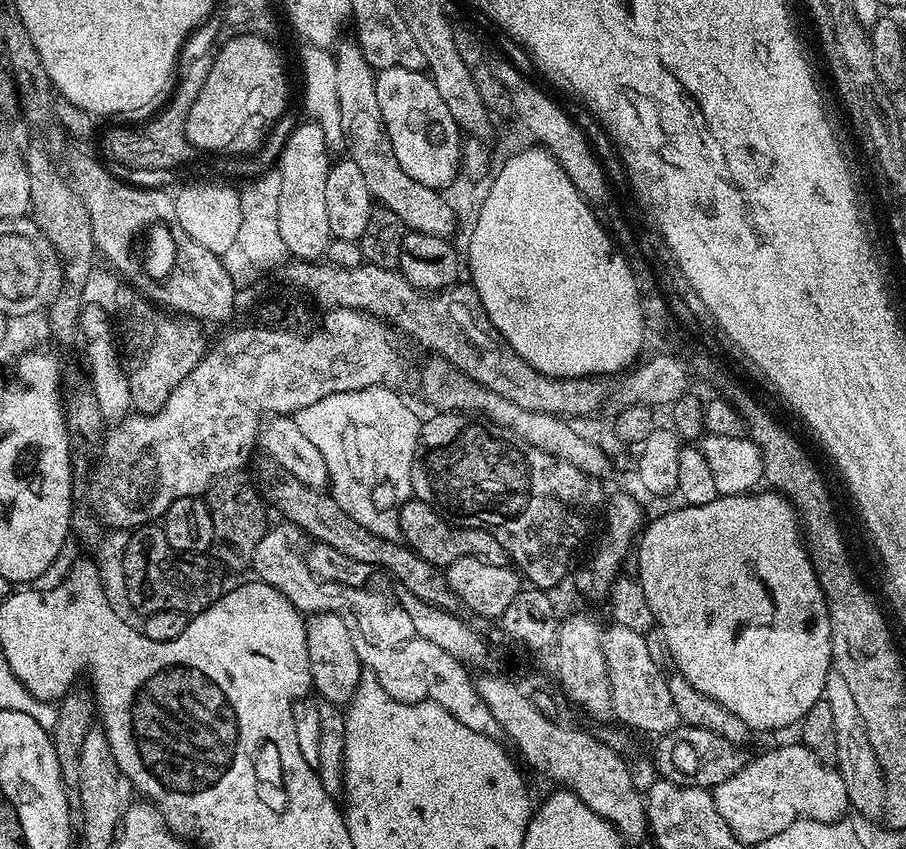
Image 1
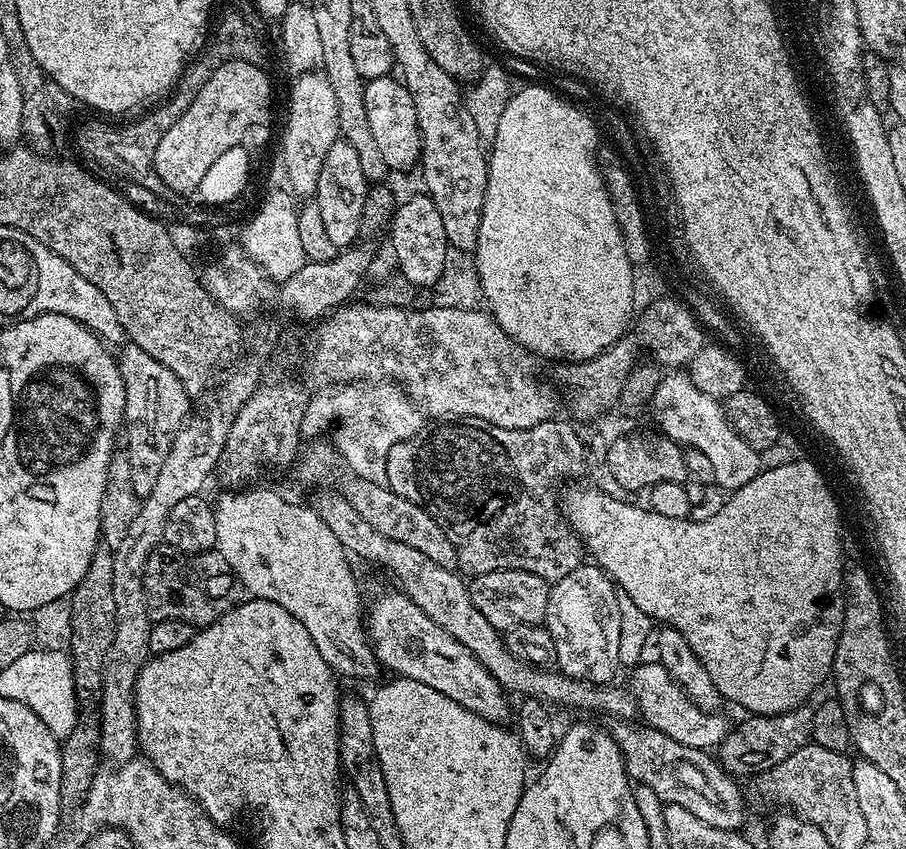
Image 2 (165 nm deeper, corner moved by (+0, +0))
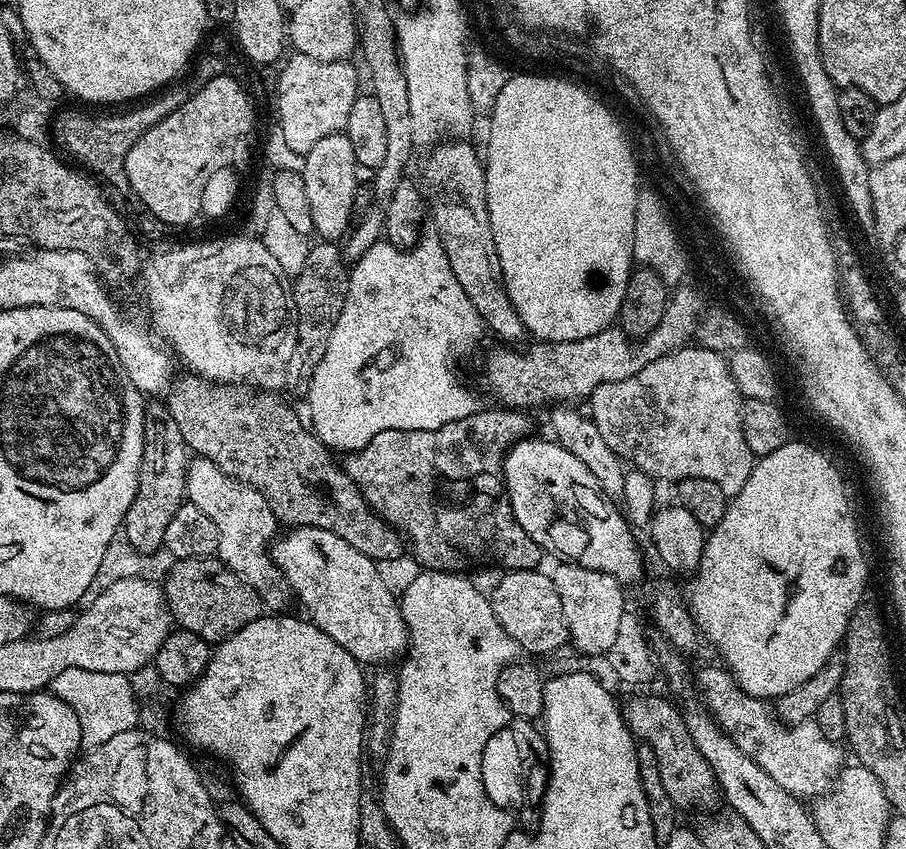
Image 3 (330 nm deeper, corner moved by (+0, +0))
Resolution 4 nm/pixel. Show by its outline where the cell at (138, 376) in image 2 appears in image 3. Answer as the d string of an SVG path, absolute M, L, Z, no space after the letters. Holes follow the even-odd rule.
M149 403L144 410L144 449L138 490L134 494L134 502L130 502L130 510L126 510L122 525L130 546L141 557L148 558L151 552L159 553L163 549L166 526L170 526L170 518L178 514L186 500L184 486L189 463L190 449L182 438L182 430L178 430L178 422L174 422L163 403Z

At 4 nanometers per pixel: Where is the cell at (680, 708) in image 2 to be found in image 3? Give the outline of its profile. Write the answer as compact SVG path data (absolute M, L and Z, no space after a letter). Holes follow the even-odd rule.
M723 666L701 670L700 680L698 676L698 692L708 711L711 712L712 719L735 742L738 750L742 750L742 754L746 754L751 760L758 762L758 766L762 766L762 770L766 770L766 774L770 774L770 778L774 778L774 782L778 782L778 786L782 786L782 790L786 790L797 798L805 798L804 796L819 798L833 787L842 767L842 761L840 761L841 745L835 740L826 738L826 734L822 734L822 730L818 730L816 723L809 722L791 726L781 724L776 719L773 709L757 696L746 694L746 690L742 690L738 686L732 673Z

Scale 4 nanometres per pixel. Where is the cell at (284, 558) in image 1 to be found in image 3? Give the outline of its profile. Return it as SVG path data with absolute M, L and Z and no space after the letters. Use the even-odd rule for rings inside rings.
M196 458L189 463L184 486L187 503L198 506L205 514L214 518L218 526L218 559L228 569L241 576L264 602L265 609L284 610L290 600L290 589L284 582L279 568L272 563L270 545L277 539L278 521L272 507L249 484L227 476L214 462Z

